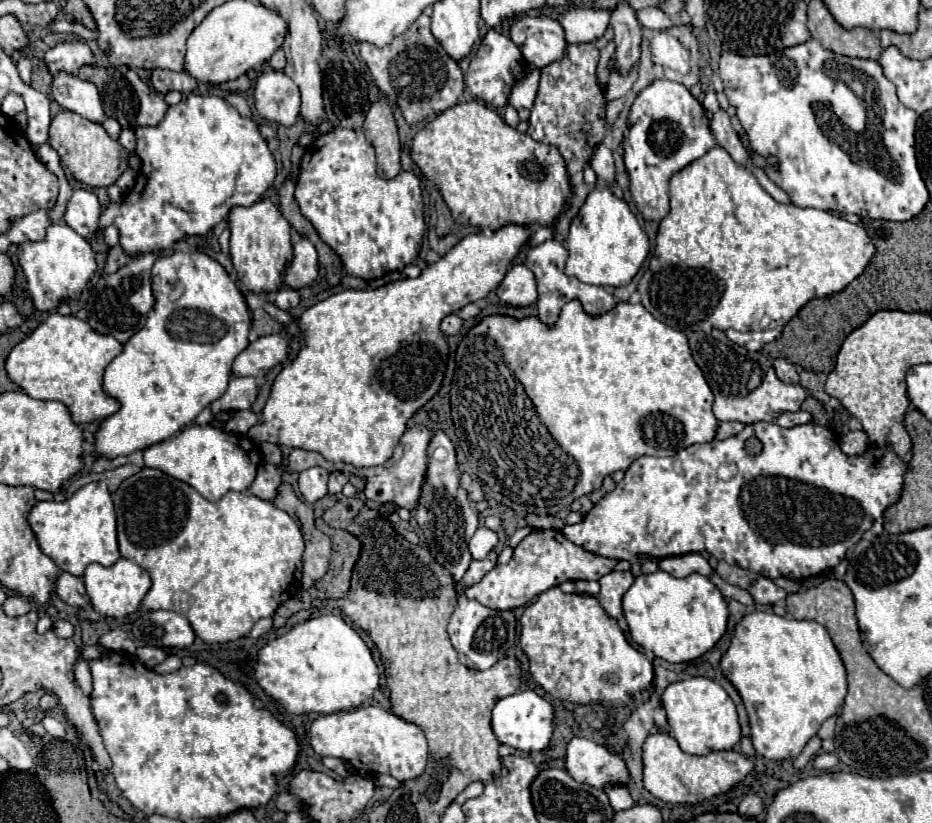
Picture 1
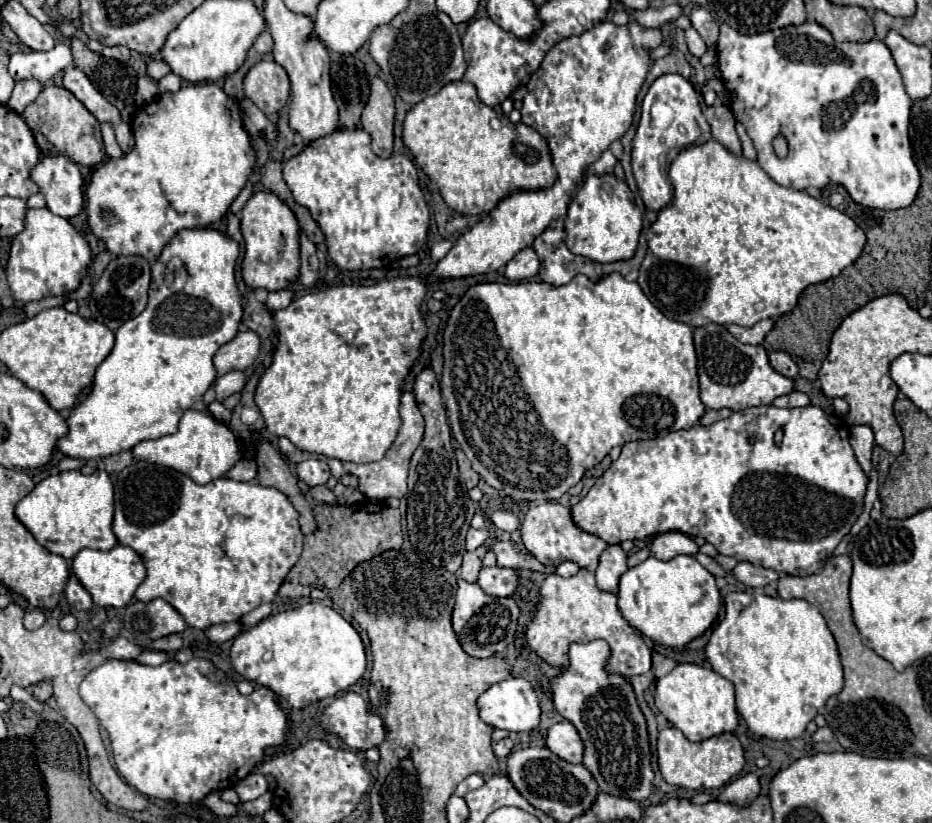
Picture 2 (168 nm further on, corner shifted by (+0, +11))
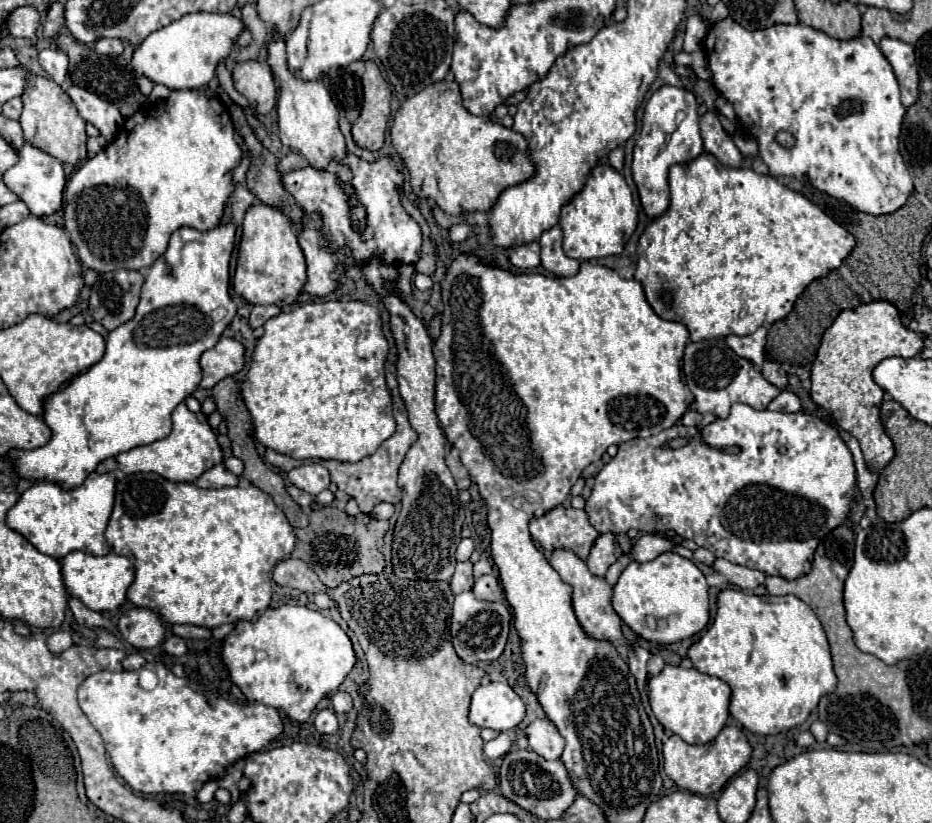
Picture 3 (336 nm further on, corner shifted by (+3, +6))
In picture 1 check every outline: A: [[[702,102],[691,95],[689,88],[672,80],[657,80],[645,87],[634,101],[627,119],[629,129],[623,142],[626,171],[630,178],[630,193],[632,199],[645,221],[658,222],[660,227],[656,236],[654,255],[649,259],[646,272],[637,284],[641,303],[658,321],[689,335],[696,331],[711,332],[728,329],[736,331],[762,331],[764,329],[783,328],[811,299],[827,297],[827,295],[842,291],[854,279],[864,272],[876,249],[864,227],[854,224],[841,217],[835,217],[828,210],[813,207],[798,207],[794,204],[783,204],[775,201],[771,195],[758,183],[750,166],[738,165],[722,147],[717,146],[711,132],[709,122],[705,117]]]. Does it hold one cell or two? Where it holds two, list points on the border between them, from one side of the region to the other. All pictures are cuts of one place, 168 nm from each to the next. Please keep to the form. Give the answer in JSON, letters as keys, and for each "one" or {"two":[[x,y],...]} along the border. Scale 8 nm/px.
{"A":{"two":[[716,146],[692,160],[668,180],[668,211],[658,222]]}}

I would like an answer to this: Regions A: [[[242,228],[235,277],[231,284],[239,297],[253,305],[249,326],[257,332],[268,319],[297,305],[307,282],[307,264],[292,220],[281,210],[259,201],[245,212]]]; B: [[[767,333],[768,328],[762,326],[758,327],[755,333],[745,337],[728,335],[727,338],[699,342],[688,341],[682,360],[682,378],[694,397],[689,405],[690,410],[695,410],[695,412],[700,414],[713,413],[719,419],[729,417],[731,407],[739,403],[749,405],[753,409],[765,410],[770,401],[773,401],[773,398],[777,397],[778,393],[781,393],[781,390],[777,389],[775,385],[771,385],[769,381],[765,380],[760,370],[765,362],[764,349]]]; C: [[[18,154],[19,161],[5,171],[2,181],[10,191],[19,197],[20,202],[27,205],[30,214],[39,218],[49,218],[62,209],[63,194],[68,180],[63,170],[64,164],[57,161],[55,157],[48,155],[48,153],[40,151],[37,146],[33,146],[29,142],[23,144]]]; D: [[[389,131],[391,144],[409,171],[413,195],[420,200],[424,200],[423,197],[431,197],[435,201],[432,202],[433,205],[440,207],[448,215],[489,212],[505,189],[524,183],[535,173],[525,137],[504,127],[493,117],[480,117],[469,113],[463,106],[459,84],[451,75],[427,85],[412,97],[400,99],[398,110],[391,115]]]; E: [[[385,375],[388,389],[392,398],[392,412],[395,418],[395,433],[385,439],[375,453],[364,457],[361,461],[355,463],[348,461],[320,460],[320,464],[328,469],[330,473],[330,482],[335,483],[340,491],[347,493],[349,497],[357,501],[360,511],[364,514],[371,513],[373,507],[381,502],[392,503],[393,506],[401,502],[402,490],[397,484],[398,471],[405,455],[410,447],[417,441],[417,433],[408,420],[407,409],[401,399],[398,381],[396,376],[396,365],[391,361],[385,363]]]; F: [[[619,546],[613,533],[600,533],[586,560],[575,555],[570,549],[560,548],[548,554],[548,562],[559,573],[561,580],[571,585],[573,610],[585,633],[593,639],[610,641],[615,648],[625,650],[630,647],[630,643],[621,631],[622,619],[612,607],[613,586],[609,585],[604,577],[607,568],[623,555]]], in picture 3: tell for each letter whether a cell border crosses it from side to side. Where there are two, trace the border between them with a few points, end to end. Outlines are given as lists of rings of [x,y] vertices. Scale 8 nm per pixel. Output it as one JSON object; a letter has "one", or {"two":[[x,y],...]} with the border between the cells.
{"A":{"two":[[253,306],[255,304],[277,304],[282,309]]},"B":{"two":[[726,338],[726,344],[738,356],[746,358],[759,368]]},"C":"one","D":"one","E":"one","F":{"two":[[586,560],[588,570],[603,577]]}}

